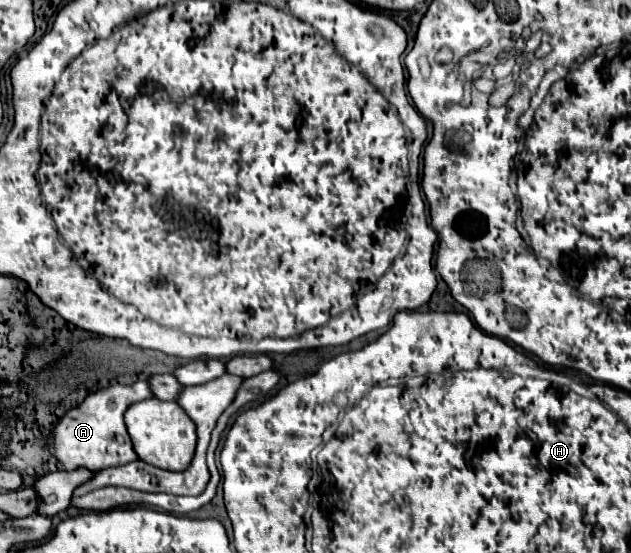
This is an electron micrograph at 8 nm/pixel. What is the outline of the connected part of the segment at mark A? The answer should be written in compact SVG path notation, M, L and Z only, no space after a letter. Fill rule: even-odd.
M136 381L132 385L112 385L90 393L80 405L66 411L66 415L52 427L52 439L48 443L50 453L64 465L66 471L74 471L78 467L100 471L138 459L138 455L134 455L134 449L130 449L124 413L126 407L148 397L152 395L146 381Z

